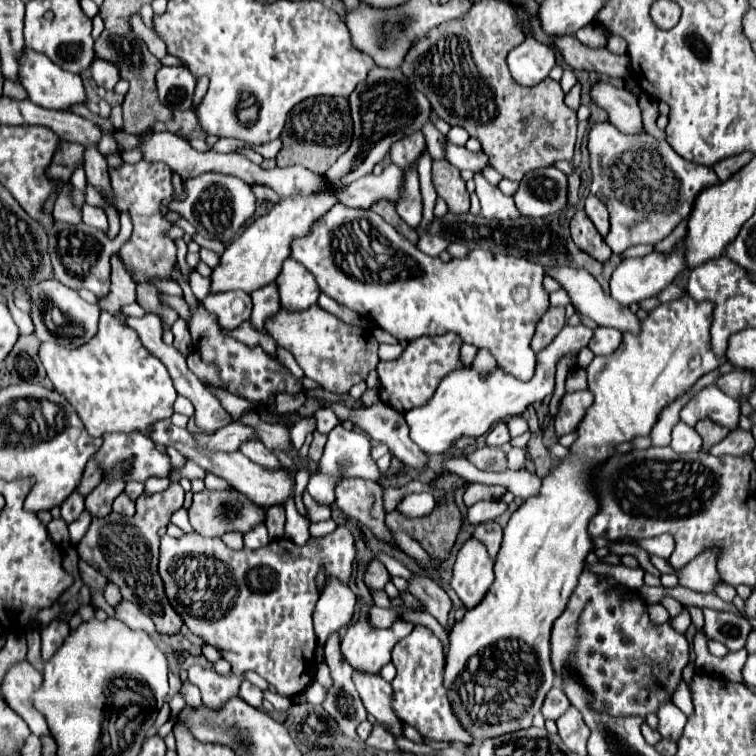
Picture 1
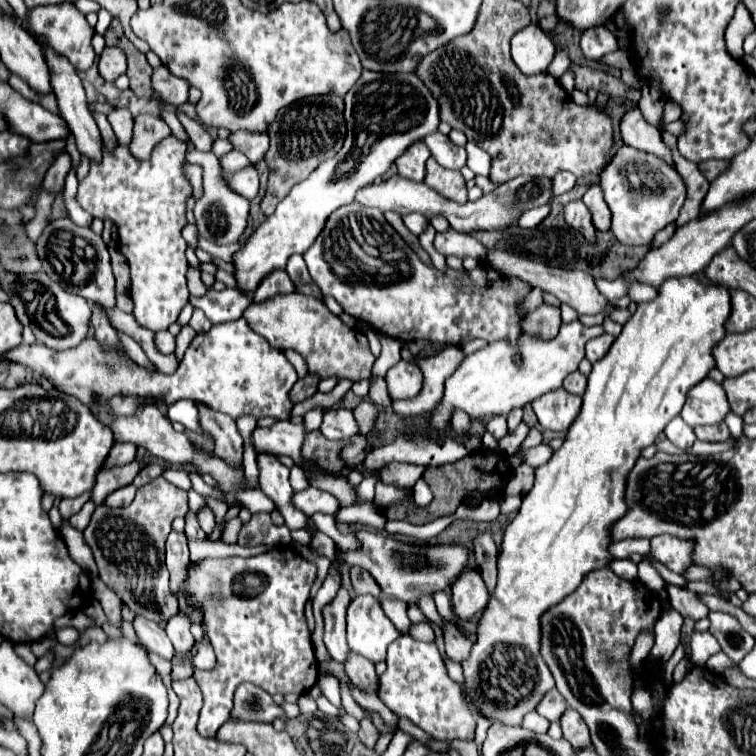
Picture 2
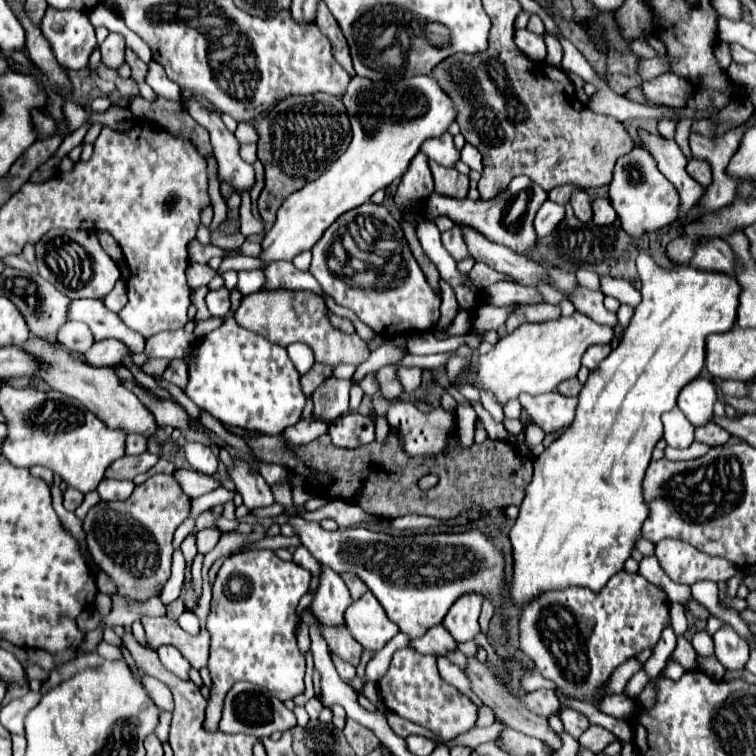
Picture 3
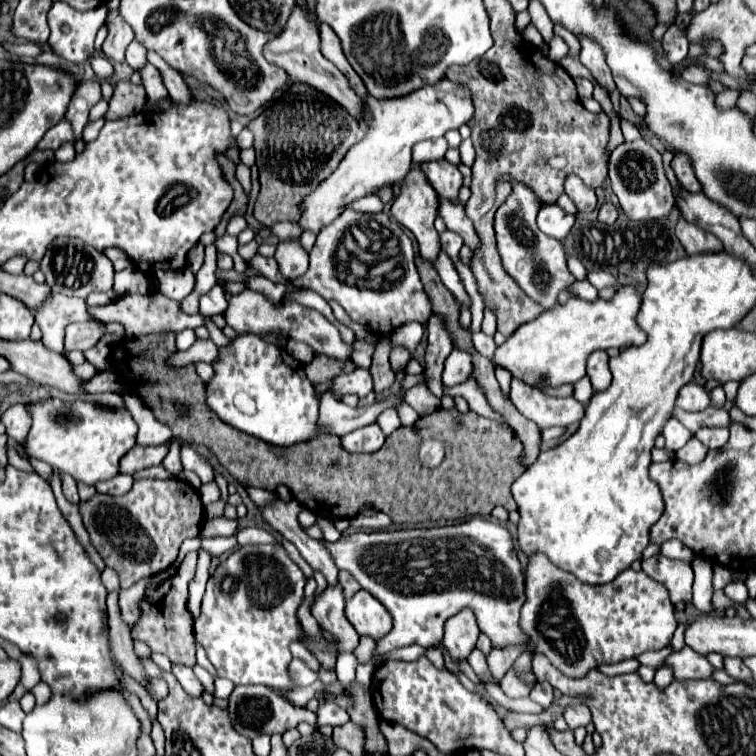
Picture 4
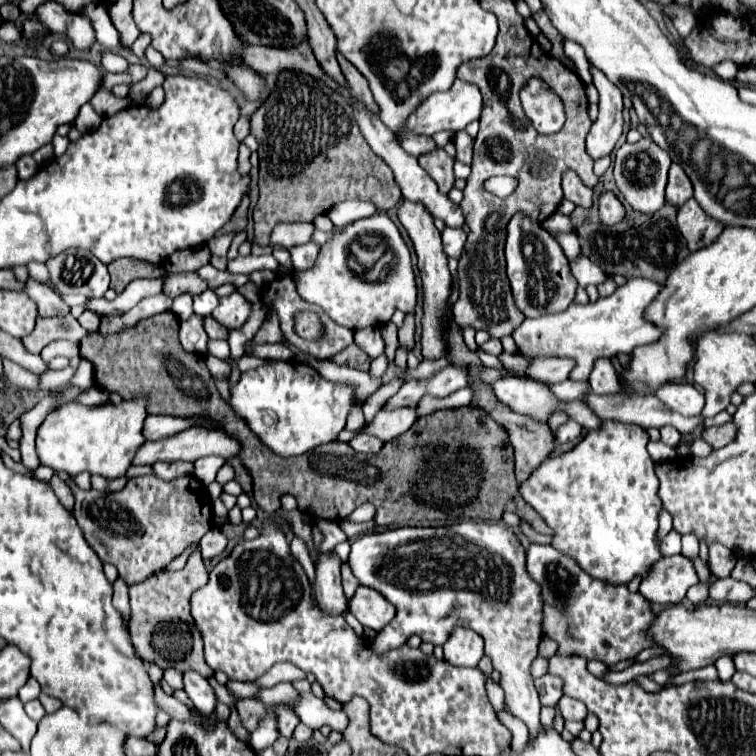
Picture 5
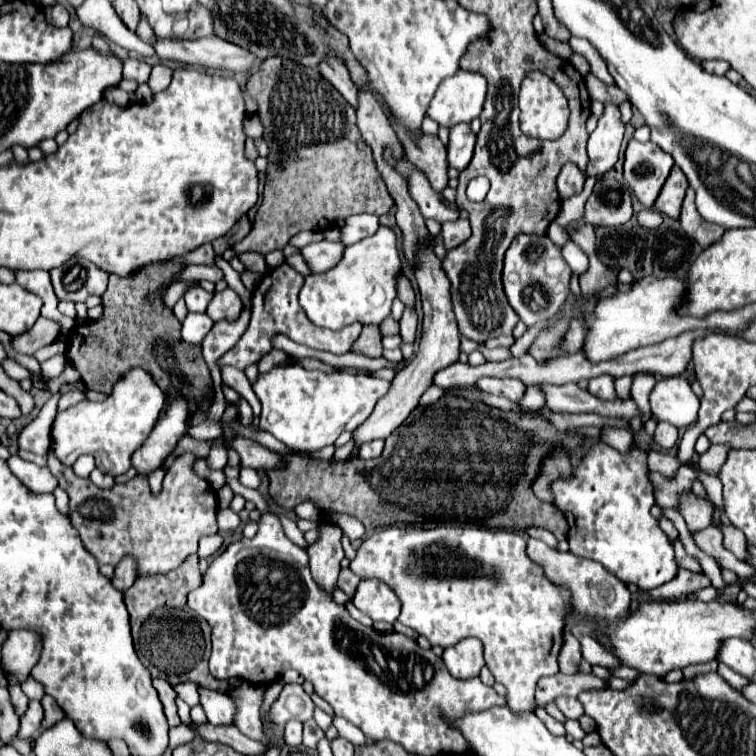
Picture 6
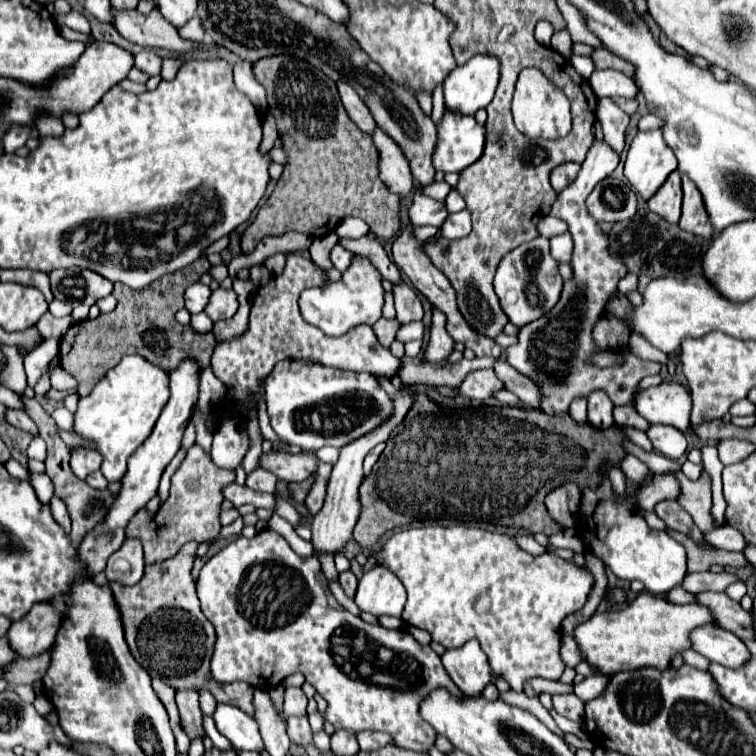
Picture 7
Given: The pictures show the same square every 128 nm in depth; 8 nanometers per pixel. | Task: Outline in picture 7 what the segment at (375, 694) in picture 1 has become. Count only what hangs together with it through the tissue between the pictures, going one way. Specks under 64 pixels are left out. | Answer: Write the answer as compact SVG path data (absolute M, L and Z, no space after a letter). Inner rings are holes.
M432 308L432 326L430 326L430 342L424 350L424 360L428 364L446 366L448 356L454 352L454 338L446 332L446 316L438 308ZM402 384L398 394L390 396L392 400L392 414L380 424L376 426L372 432L356 438L354 442L346 444L340 450L340 458L334 464L332 476L328 480L328 488L326 488L326 500L324 500L324 508L314 516L312 520L312 544L314 544L314 554L322 556L322 554L332 554L336 556L338 552L342 552L342 548L348 544L348 540L352 538L352 530L354 524L358 520L358 512L360 512L360 504L358 504L358 486L364 478L362 472L362 460L368 454L368 450L372 450L376 444L386 442L390 432L404 420L404 416L408 414L408 410L414 404L414 392L412 392L412 384Z

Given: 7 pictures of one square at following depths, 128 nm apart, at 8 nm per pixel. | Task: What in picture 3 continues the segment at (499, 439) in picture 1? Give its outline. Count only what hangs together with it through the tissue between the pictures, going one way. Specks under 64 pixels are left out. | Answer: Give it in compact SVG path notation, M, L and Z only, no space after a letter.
M480 392L480 402L482 402L482 406L492 414L492 418L502 424L504 414L502 414L502 406L496 402L496 398L494 398L490 392Z

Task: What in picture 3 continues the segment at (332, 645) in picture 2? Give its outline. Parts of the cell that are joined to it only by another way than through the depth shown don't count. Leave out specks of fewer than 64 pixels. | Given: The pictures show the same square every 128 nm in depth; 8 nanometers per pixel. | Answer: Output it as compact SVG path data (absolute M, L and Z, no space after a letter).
M322 566L322 580L320 580L316 598L312 602L314 616L322 622L322 626L342 628L344 612L350 604L352 604L352 598L342 576Z

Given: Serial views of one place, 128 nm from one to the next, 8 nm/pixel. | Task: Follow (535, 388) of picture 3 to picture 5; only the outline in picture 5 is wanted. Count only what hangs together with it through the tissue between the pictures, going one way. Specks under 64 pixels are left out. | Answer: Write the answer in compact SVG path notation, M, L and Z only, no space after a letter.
M628 280L612 296L598 298L596 302L576 304L572 302L566 310L556 314L544 314L534 320L524 320L512 334L516 342L516 354L538 360L538 358L572 358L574 368L570 380L588 380L592 364L600 356L614 356L618 352L630 354L636 346L650 344L660 338L662 330L642 320L644 308L656 298L660 284L652 280Z

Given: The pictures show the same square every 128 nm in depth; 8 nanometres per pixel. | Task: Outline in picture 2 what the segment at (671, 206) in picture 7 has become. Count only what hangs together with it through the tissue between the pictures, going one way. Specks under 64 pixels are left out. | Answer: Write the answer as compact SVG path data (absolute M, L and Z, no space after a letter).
M706 160L704 164L700 164L700 170L702 170L702 174L712 182L712 180L716 180L728 166L730 166L730 160Z

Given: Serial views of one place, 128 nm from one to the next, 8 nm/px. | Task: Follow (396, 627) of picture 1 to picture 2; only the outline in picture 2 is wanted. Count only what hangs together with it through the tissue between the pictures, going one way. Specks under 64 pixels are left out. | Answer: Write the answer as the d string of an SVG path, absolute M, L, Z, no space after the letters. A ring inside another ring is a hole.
M356 596L348 606L348 646L370 662L384 662L386 648L402 632L382 612L378 598ZM420 622L420 624L412 624L412 626L410 626L408 636L416 638L416 640L430 642L430 640L434 640L434 630L432 630L432 628L430 628L426 622Z

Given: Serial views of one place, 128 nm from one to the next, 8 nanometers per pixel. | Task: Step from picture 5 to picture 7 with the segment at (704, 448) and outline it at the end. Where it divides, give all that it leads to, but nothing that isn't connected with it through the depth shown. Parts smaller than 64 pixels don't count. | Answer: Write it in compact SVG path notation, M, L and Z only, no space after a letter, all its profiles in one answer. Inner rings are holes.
M722 440L718 442L718 458L724 466L734 464L736 460L742 460L744 456L748 456L748 452L752 452L752 444L744 442L744 440ZM724 450L724 452L722 452ZM680 470L674 473L680 484L680 494L676 502L692 516L694 524L702 532L716 530L718 524L712 518L712 478L706 470L702 470L696 482L689 480Z

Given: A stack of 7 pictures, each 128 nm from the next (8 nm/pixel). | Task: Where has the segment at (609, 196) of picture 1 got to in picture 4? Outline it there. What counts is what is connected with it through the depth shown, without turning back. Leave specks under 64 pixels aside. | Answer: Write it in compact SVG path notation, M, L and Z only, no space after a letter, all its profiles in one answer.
M638 138L634 142L624 142L612 150L610 182L612 182L612 192L618 196L620 210L630 220L636 220L636 222L638 220L658 220L658 218L668 216L674 208L672 186L666 178L662 156L644 138Z

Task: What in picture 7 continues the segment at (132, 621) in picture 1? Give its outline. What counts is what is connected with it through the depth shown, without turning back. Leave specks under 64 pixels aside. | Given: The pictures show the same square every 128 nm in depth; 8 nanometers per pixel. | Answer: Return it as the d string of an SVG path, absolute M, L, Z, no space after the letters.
M218 704L212 714L216 728L220 734L224 734L234 748L238 750L262 750L264 742L258 732L258 724L252 716L240 712L240 708L234 708L230 704Z

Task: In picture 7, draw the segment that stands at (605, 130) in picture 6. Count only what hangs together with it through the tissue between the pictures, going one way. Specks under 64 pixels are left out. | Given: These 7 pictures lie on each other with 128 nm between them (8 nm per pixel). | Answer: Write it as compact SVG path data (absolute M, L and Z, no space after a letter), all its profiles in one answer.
M596 138L586 154L586 160L582 162L582 170L578 172L574 184L570 184L558 194L558 200L554 202L550 216L562 218L570 226L570 234L574 238L574 278L570 282L564 282L564 290L558 304L540 320L522 326L518 342L506 350L508 364L512 364L518 372L524 372L526 376L532 376L532 380L536 380L542 386L546 398L540 408L548 414L568 412L568 406L576 396L588 396L594 390L604 390L616 406L628 404L636 392L640 378L648 374L660 374L658 362L636 358L630 352L626 356L626 364L622 364L620 368L596 368L586 364L588 356L598 350L590 336L592 324L602 316L606 300L616 290L618 280L628 270L624 268L624 262L608 254L608 236L600 230L592 216L588 216L584 200L588 192L592 192L596 182L604 180L614 172L618 162L620 156L612 150L612 146L604 138Z

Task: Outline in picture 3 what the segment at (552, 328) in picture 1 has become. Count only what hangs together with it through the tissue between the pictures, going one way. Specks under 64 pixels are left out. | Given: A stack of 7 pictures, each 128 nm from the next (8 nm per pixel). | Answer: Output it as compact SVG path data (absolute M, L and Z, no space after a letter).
M520 304L518 310L514 314L508 316L506 320L506 330L514 332L520 324L526 322L550 322L550 320L558 320L560 318L560 308L552 306L552 304Z

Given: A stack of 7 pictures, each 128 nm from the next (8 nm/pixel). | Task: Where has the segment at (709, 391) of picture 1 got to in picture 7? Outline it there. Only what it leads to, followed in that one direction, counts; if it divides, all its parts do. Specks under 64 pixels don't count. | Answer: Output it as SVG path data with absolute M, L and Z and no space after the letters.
M662 382L636 396L636 412L650 424L668 424L678 430L690 426L692 398L680 382Z

